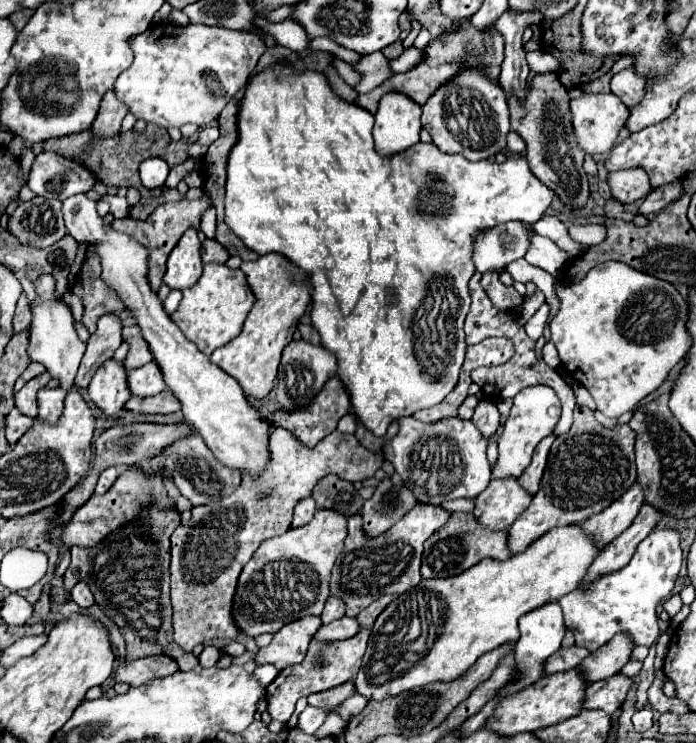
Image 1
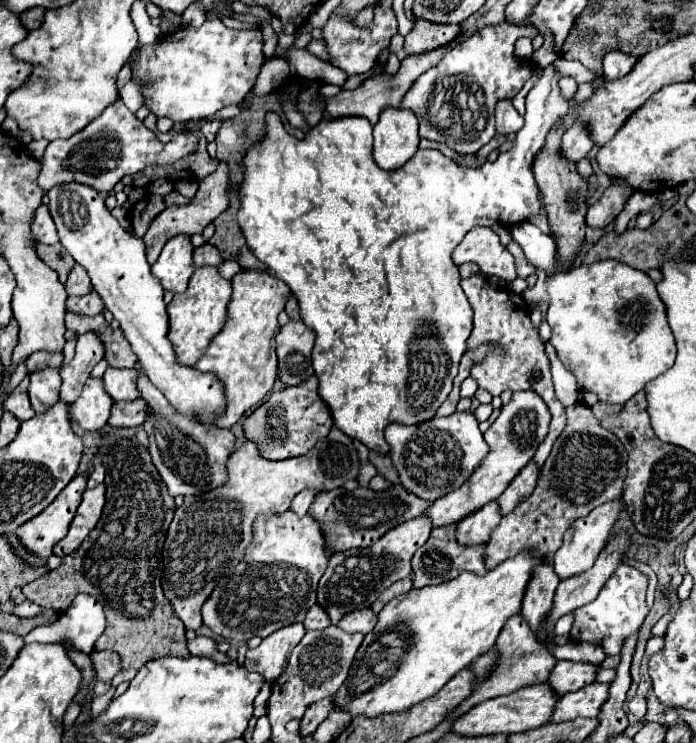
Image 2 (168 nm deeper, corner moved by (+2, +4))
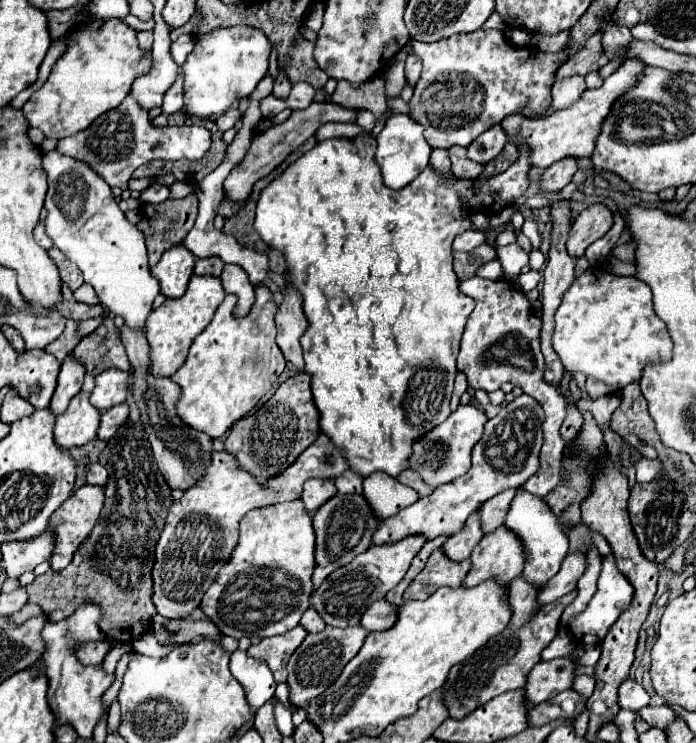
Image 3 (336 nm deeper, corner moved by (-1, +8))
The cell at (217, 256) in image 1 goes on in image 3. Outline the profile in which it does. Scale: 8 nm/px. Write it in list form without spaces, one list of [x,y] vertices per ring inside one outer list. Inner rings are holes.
[[[205,258],[195,262],[195,276],[219,276],[223,270],[223,262],[219,258]]]

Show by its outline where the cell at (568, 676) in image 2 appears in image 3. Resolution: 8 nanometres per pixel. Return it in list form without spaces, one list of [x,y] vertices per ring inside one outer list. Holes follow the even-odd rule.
[[[567,656],[551,662],[537,662],[531,668],[531,674],[527,674],[527,686],[523,688],[525,702],[539,704],[563,690],[569,690],[573,684],[573,668],[575,664],[567,660]]]

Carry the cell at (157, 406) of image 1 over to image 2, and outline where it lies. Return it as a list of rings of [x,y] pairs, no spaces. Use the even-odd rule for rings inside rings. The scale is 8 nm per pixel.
[[[138,398],[132,402],[116,402],[108,424],[114,428],[132,428],[140,426],[146,418],[148,418],[148,404],[142,398]]]

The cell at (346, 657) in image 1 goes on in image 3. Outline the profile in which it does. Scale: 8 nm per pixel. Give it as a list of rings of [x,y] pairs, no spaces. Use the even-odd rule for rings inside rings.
[[[327,626],[319,634],[307,634],[307,638],[301,642],[301,646],[293,652],[293,656],[287,662],[287,684],[289,684],[289,702],[293,706],[307,706],[311,698],[317,698],[321,692],[325,692],[341,674],[345,664],[359,652],[359,648],[365,642],[367,632],[361,626],[351,628],[331,628]]]

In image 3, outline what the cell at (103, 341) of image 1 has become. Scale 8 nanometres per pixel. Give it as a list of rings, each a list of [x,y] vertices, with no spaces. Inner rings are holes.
[[[67,356],[63,360],[63,366],[61,366],[61,372],[59,372],[59,380],[57,380],[57,390],[51,398],[51,404],[49,404],[49,410],[59,416],[67,410],[71,398],[81,390],[81,384],[83,384],[83,376],[85,376],[85,368],[75,362],[73,356]]]

